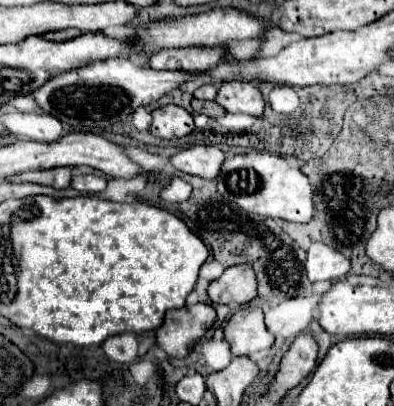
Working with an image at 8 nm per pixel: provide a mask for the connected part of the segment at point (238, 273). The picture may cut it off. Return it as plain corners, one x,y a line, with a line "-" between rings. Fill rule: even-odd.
248,264
230,266
218,280
210,282
208,296
214,304
230,304
244,306
254,300
258,294
258,284
254,276
254,268

